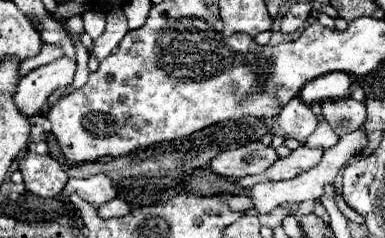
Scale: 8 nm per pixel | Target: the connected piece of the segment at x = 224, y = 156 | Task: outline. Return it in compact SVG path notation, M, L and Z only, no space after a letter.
M248 143L230 151L218 153L208 169L220 177L244 177L244 175L256 175L268 169L278 159L276 151L272 147L266 147L262 143Z

